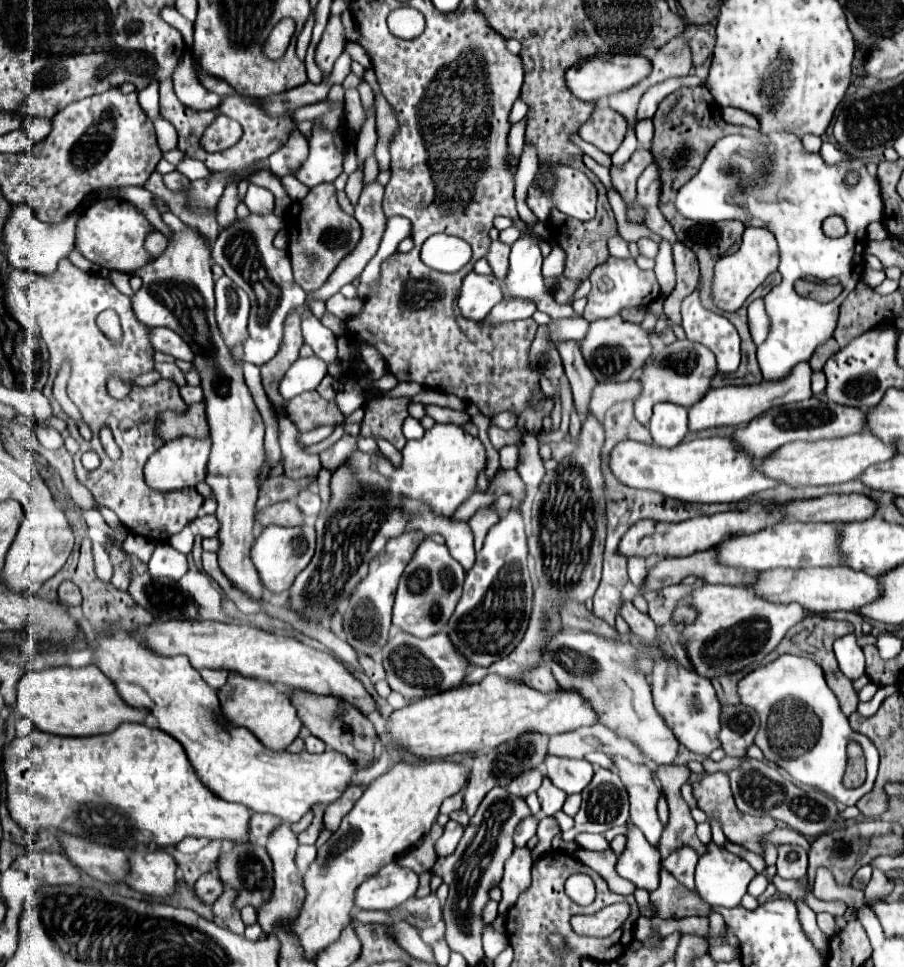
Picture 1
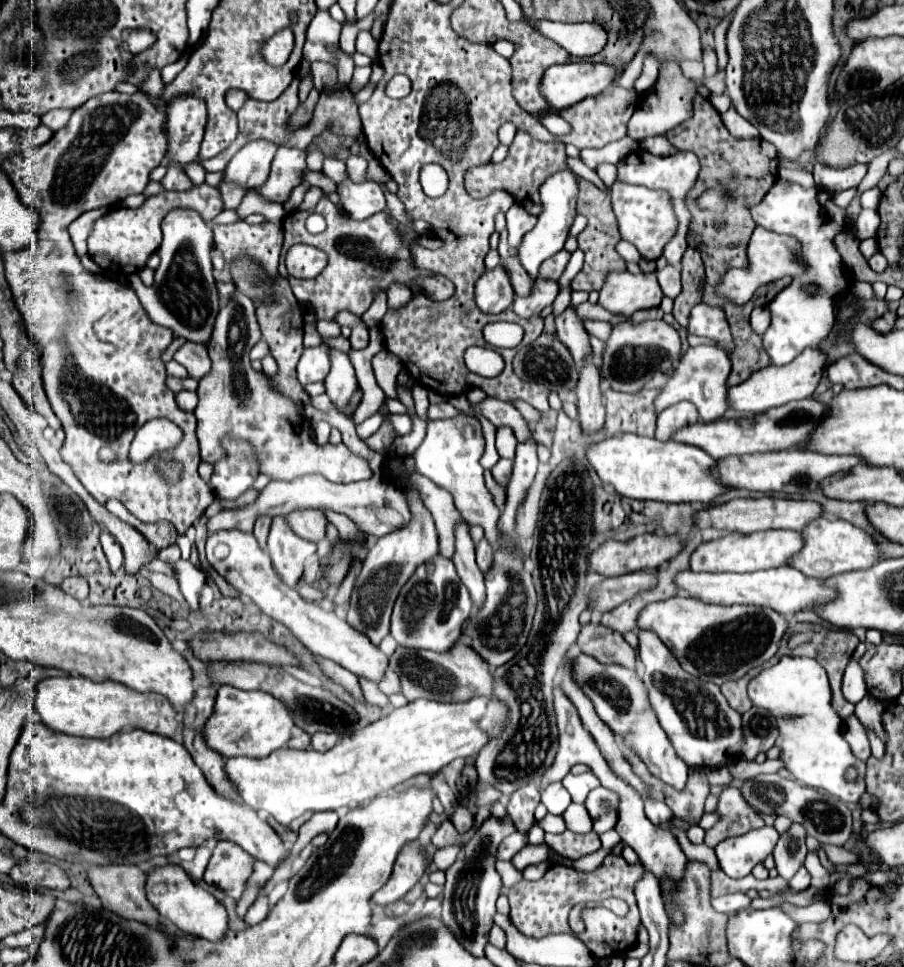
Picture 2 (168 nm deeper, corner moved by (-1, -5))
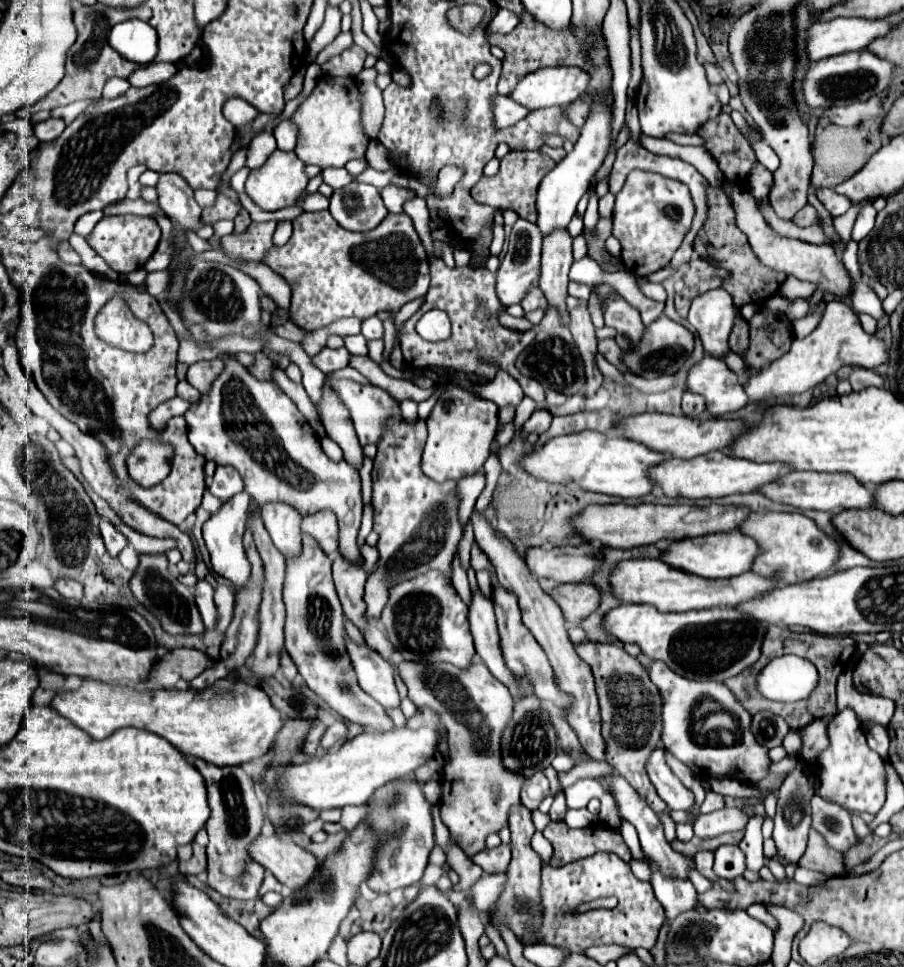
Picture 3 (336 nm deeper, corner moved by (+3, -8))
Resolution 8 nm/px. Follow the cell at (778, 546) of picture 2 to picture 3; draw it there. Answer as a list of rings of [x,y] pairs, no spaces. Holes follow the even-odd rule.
[[[732,530],[732,532],[714,532],[698,538],[670,542],[668,548],[660,554],[660,560],[664,560],[668,566],[676,570],[684,570],[702,578],[732,578],[738,576],[740,572],[748,572],[758,552],[760,552],[758,544],[750,536]]]

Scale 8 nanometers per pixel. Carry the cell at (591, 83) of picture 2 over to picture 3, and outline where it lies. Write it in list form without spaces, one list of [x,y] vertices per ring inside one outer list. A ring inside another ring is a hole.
[[[542,68],[530,72],[512,90],[512,100],[528,110],[566,106],[588,86],[590,76],[580,68]]]

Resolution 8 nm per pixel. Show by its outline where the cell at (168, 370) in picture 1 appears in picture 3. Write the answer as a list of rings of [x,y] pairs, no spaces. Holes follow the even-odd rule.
[[[186,380],[178,382],[178,396],[184,398],[184,400],[188,400],[190,404],[196,404],[200,400],[200,392],[194,386],[190,386]]]

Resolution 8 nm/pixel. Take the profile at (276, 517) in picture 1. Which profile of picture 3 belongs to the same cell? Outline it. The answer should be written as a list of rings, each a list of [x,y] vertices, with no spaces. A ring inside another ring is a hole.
[[[320,510],[312,516],[304,516],[302,532],[314,536],[326,554],[338,552],[338,524],[334,512]]]

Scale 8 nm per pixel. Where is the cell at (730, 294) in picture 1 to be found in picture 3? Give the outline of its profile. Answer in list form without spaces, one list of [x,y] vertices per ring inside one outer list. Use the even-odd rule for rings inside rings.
[[[732,188],[732,204],[736,208],[736,226],[748,236],[748,242],[762,264],[786,272],[788,276],[796,276],[798,280],[806,280],[812,284],[818,284],[824,292],[846,298],[852,294],[852,278],[848,270],[844,268],[842,260],[836,256],[832,244],[808,244],[794,238],[782,238],[778,236],[764,220],[762,212],[756,206],[756,200],[744,192],[742,188]]]

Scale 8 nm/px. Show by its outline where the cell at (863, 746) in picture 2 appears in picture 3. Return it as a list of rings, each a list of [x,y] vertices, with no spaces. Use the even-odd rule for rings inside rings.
[[[852,710],[840,712],[828,726],[830,746],[820,754],[820,770],[816,776],[816,794],[828,798],[832,804],[840,804],[850,812],[870,812],[878,810],[886,802],[886,772],[884,760],[878,752],[870,750],[866,742],[866,732]]]

